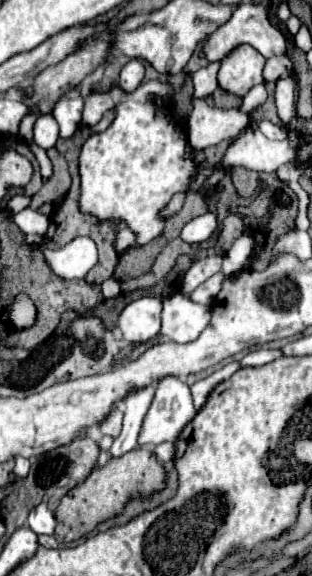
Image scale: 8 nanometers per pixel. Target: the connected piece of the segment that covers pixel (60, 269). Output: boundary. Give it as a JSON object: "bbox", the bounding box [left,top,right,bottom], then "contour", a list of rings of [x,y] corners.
{"bbox":[40,237,98,279],"contour":[[[76,237],[64,249],[56,251],[46,249],[44,245],[40,245],[40,249],[44,251],[52,271],[64,279],[84,279],[86,273],[98,263],[96,243],[90,237]]]}

